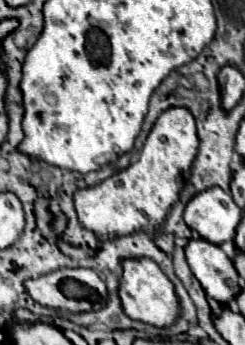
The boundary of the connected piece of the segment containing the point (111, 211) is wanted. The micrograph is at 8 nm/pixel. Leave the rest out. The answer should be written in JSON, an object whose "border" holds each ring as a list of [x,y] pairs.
{"border":[[[170,108],[162,112],[152,126],[136,164],[130,164],[118,176],[110,176],[94,188],[76,192],[74,206],[80,224],[86,230],[92,230],[100,240],[112,240],[136,232],[156,234],[172,204],[178,202],[182,186],[190,178],[190,166],[196,152],[198,136],[194,116],[186,108]]]}

